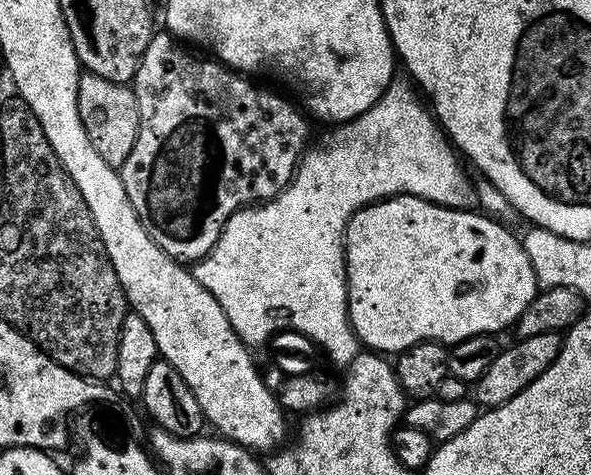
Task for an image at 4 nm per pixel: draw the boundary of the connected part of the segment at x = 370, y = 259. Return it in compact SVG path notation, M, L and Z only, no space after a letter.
M398 194L396 198L385 198L372 202L370 206L363 206L348 220L347 233L343 240L343 256L347 259L347 315L351 320L351 327L355 329L356 338L368 351L395 356L418 342L442 342L450 348L456 342L478 334L498 335L498 330L503 330L506 326L507 329L514 327L519 321L521 312L525 312L537 293L533 265L529 262L522 241L518 237L514 238L503 227L506 225L502 221L483 212L475 213L471 210L450 210L448 206L438 206L417 196Z

